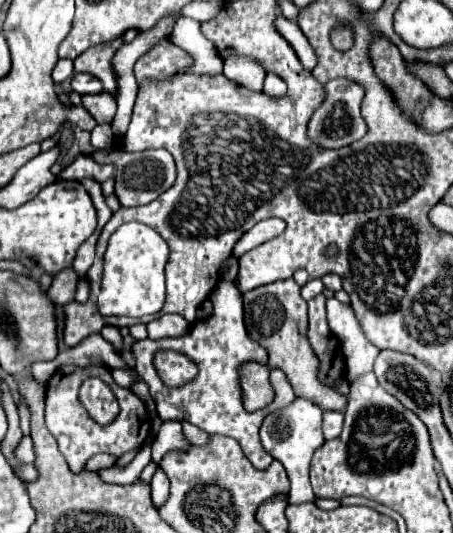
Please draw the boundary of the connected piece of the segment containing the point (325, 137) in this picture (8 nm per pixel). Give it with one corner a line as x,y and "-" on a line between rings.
335,78
327,82
327,102
323,110
317,110
309,122
309,136
323,148
343,148
367,134
367,124
359,114
359,104
365,96
365,88
349,78

